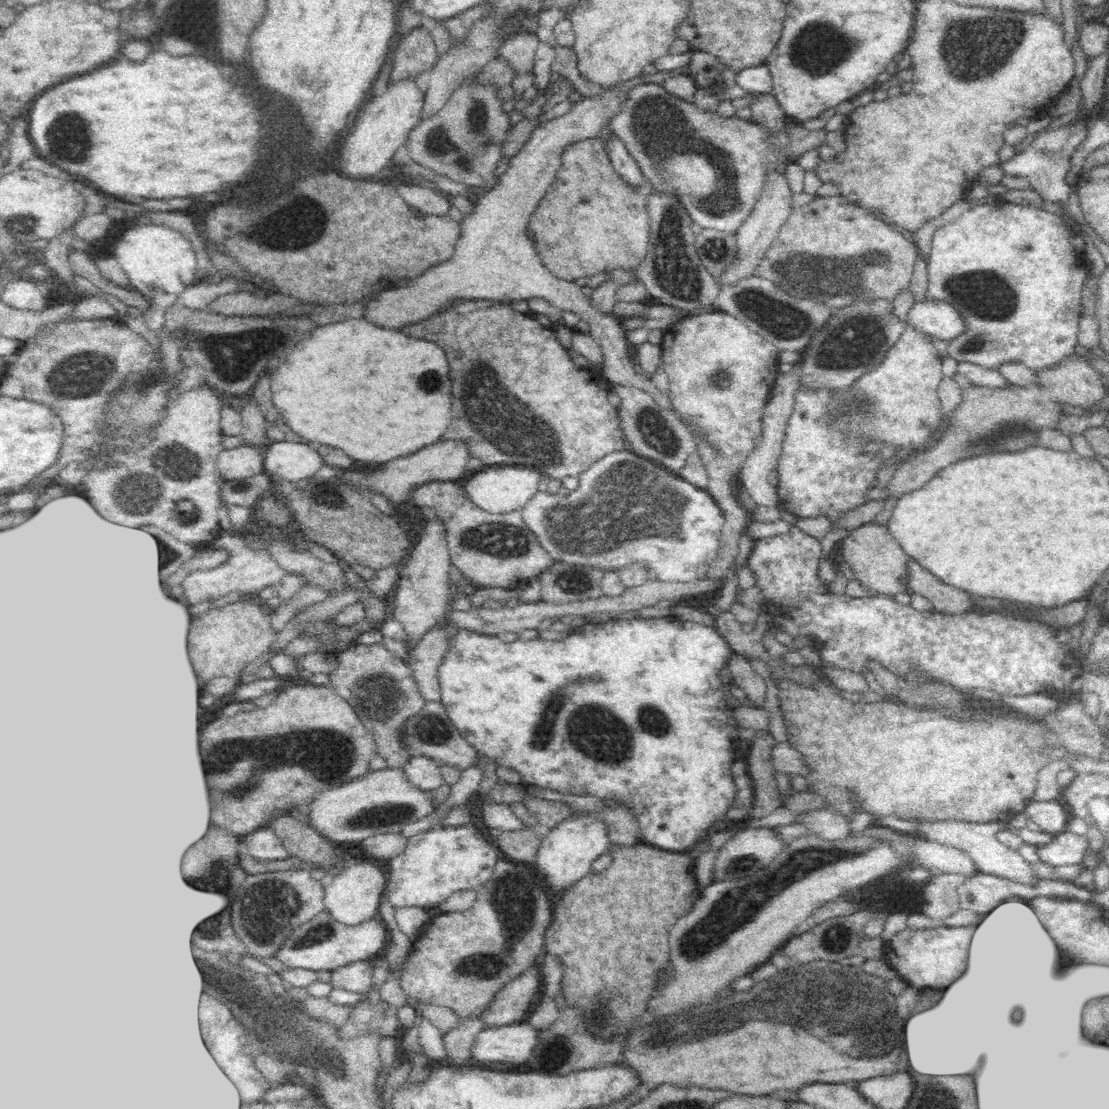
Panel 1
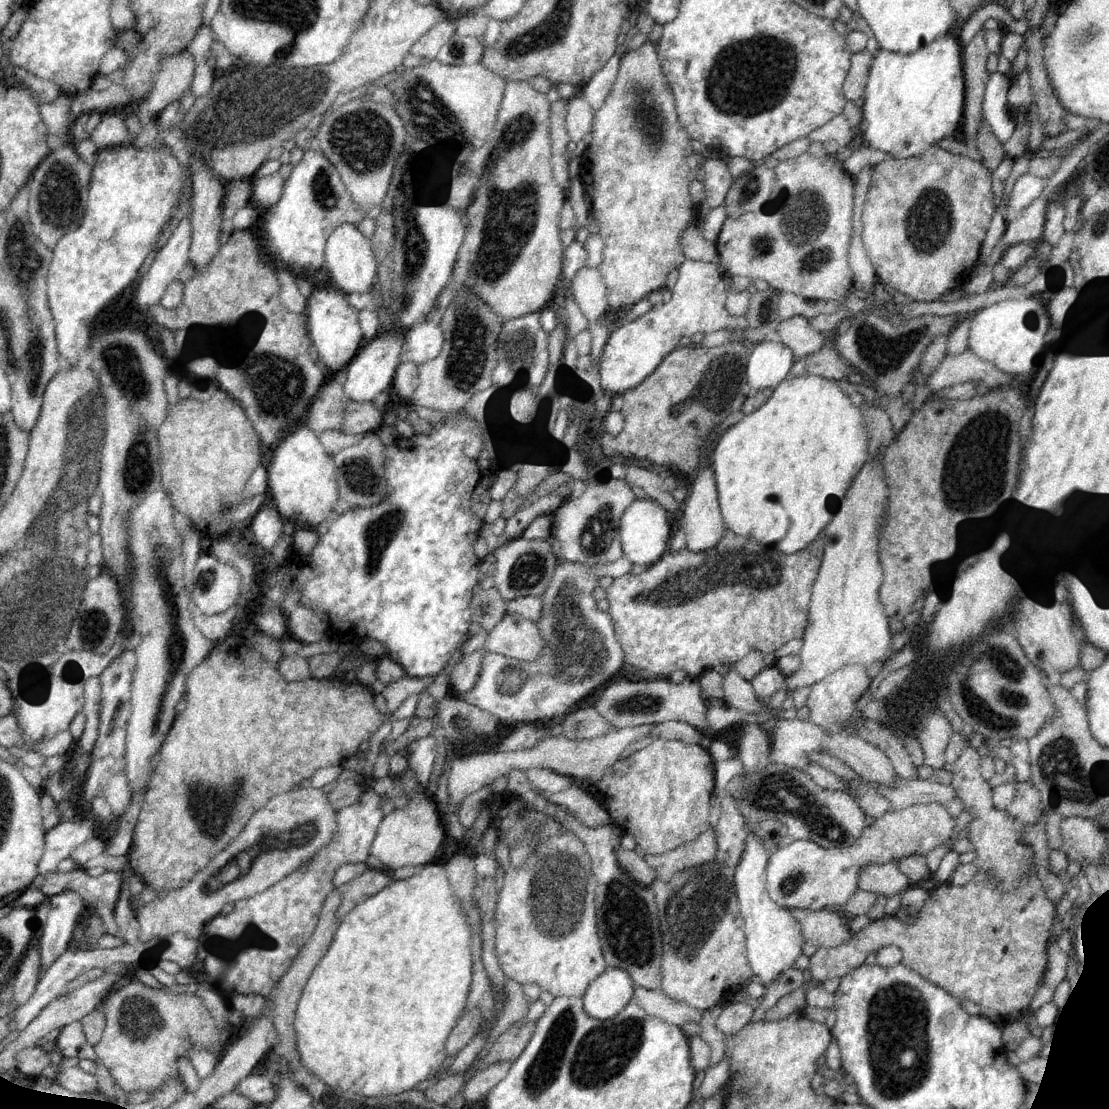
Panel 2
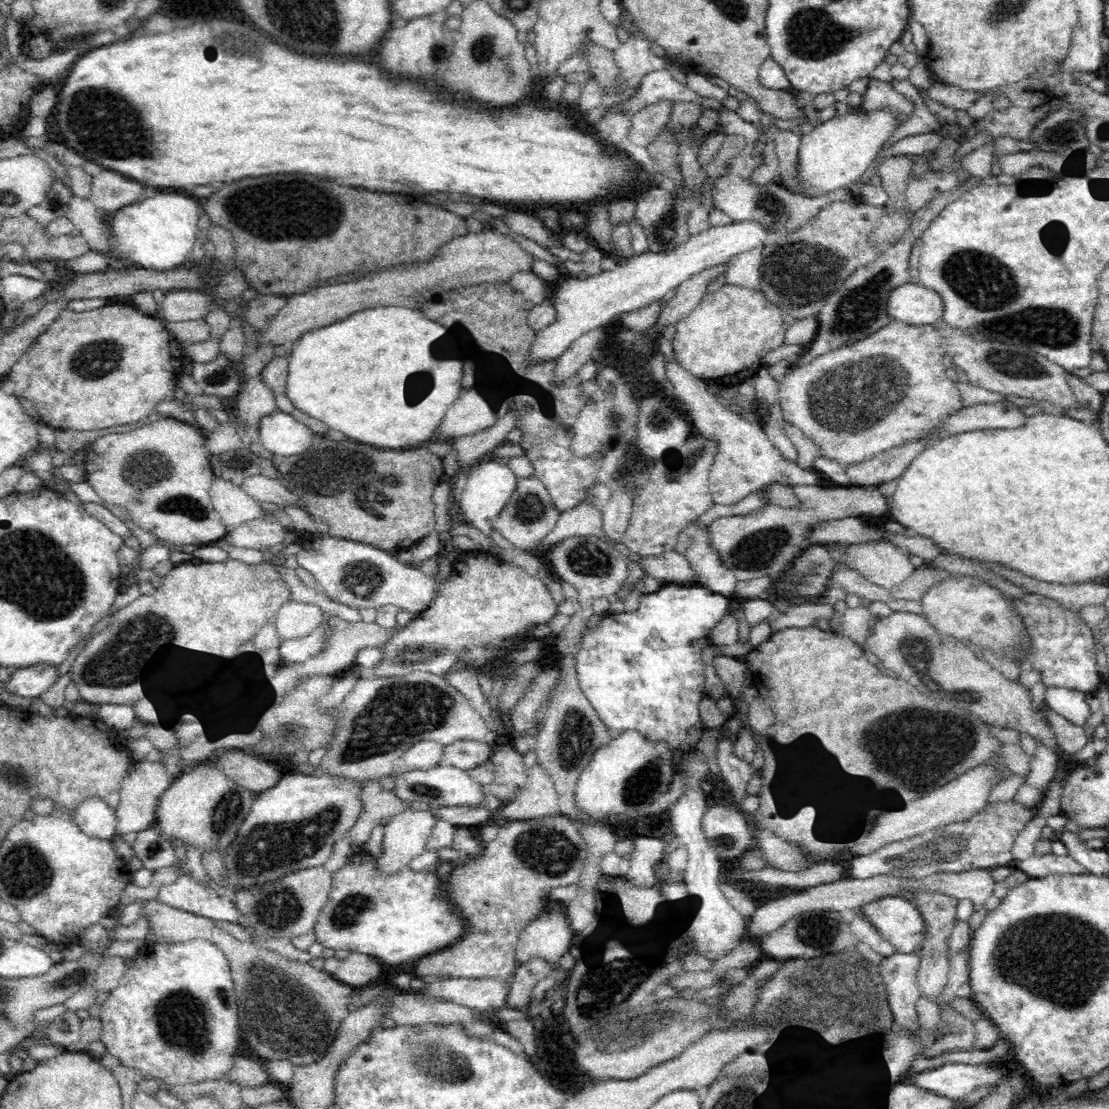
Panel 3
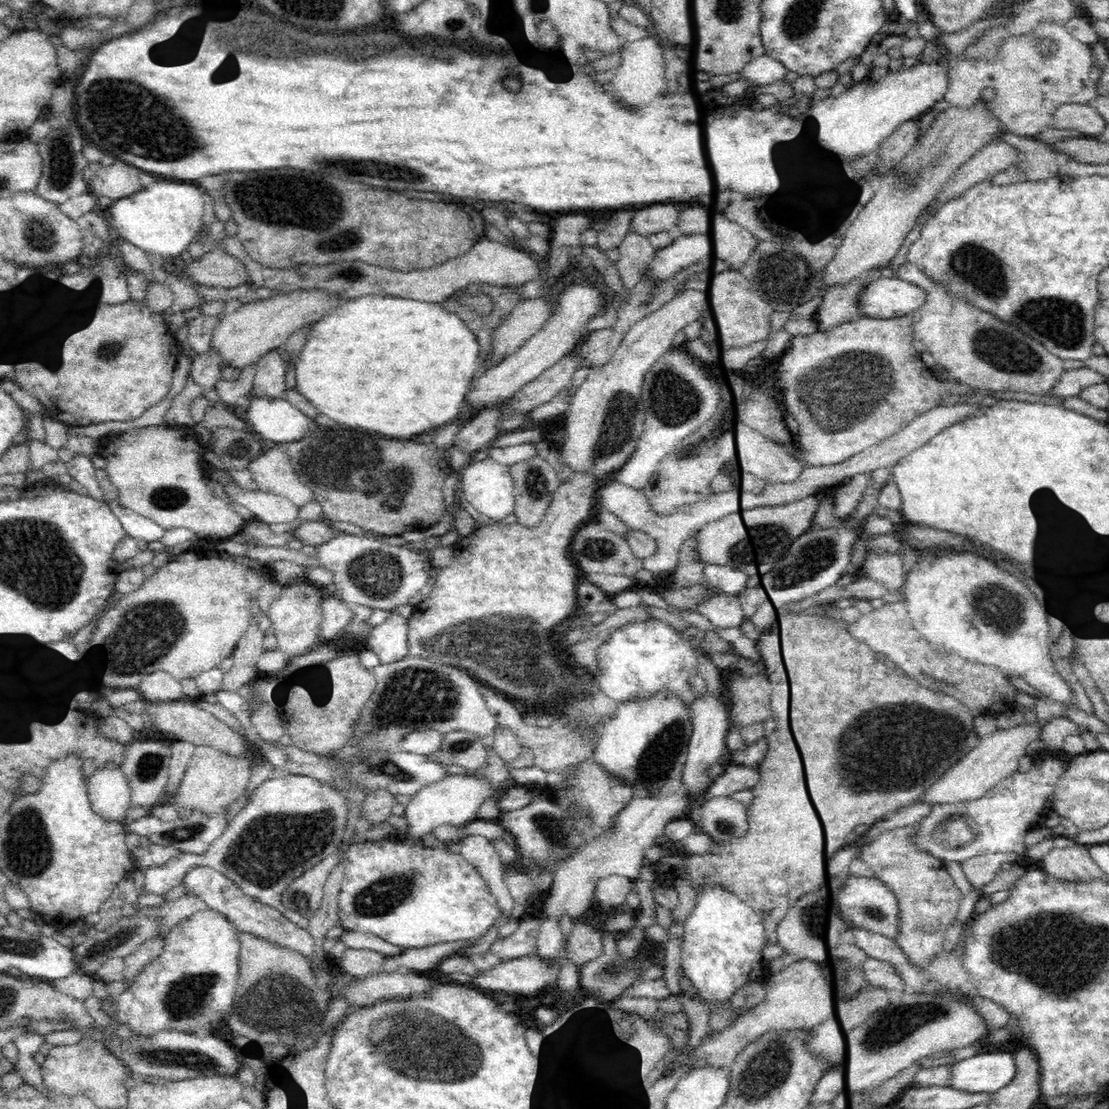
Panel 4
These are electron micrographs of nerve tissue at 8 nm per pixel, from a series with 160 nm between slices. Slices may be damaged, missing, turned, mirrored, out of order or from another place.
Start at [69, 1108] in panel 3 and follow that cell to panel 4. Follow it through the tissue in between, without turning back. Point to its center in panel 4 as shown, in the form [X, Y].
[88, 1068]

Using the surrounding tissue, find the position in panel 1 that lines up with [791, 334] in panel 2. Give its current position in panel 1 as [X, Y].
[252, 440]

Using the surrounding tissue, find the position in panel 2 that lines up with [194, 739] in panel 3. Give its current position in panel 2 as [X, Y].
[549, 150]

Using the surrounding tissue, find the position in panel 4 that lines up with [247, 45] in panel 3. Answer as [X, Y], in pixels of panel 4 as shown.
[251, 44]

